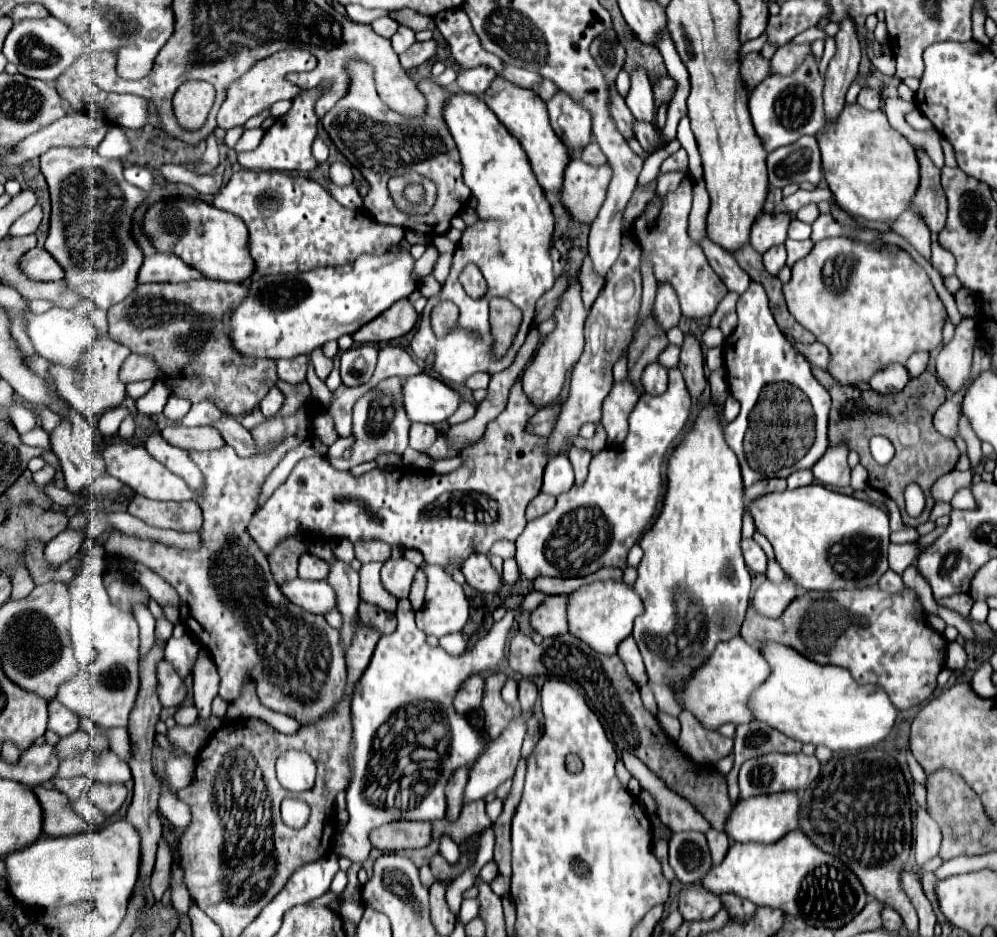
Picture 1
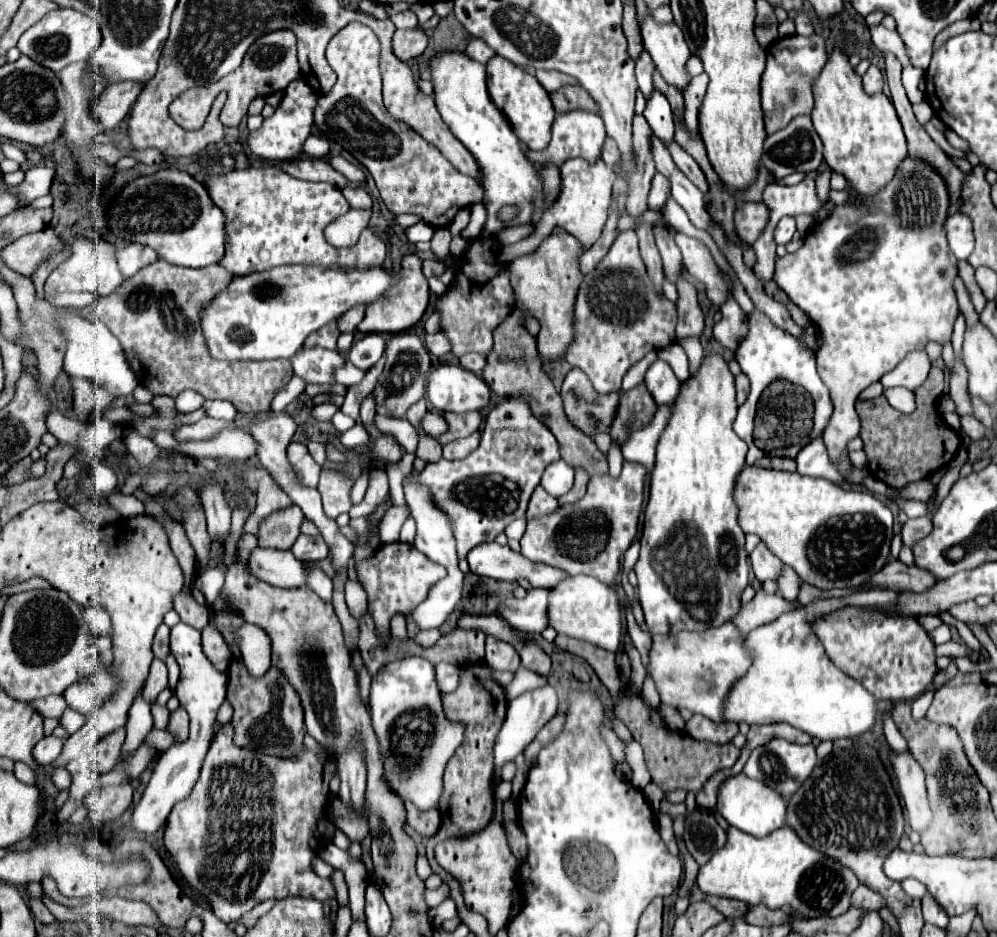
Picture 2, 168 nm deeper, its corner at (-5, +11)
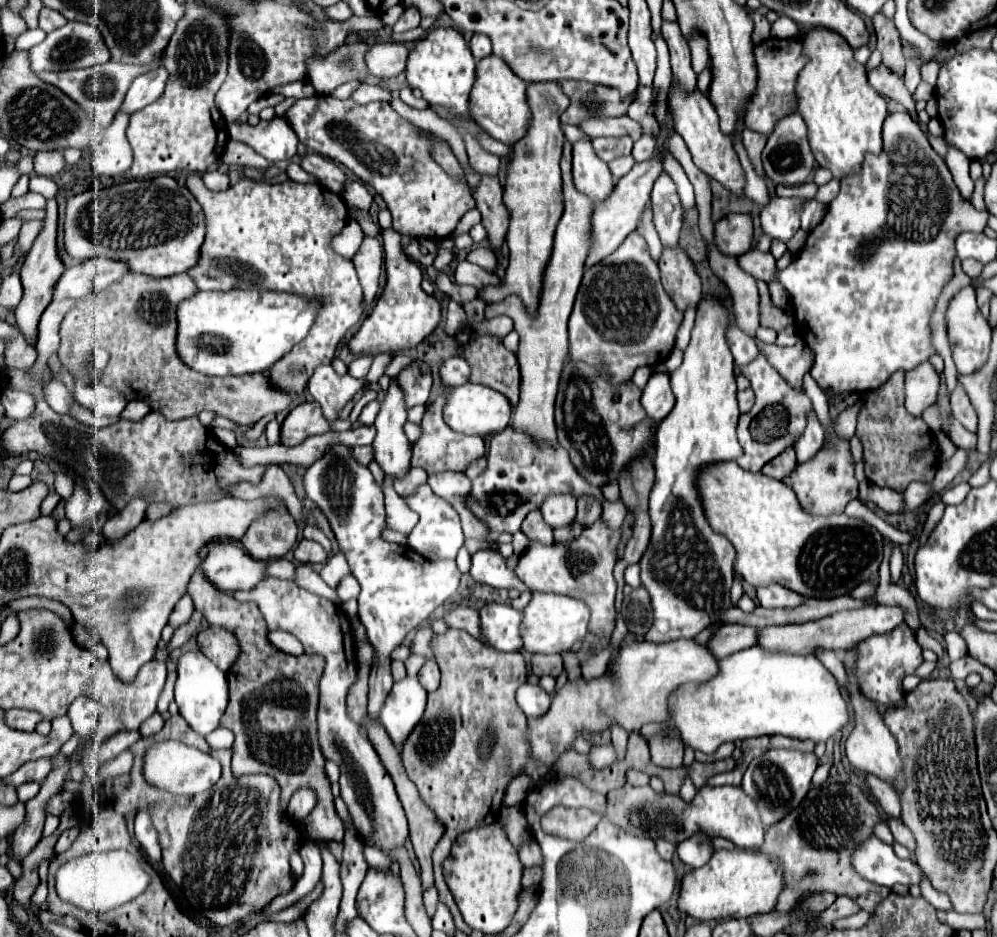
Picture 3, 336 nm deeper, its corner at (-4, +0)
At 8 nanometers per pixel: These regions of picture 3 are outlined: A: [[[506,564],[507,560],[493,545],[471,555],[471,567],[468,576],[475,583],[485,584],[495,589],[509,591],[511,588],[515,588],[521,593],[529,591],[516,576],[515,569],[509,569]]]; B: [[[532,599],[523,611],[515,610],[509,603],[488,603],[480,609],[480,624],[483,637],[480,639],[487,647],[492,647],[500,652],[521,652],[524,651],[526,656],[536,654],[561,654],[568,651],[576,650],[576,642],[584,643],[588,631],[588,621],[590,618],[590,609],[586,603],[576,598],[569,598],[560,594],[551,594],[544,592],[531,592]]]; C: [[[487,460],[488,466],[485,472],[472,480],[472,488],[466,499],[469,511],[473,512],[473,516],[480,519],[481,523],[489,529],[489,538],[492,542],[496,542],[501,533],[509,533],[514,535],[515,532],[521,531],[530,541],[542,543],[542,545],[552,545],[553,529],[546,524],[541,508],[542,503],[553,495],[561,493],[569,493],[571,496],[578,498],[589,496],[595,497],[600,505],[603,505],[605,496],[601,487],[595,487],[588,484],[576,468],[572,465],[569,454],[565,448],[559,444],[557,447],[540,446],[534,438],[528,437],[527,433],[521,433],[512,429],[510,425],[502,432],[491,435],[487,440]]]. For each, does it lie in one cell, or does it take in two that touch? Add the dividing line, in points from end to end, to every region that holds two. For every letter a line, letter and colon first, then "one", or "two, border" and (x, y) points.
A: one
B: two, border (523, 611), (522, 621), (519, 626), (523, 650)
C: two, border (538, 510), (530, 511), (523, 518), (519, 527), (520, 530)

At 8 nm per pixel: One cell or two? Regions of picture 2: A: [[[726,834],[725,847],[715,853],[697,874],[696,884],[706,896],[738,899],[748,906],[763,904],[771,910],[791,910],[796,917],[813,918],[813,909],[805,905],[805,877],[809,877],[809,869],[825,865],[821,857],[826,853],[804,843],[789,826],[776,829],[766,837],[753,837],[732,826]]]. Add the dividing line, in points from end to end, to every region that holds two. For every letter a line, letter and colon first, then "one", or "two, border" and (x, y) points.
A: one

